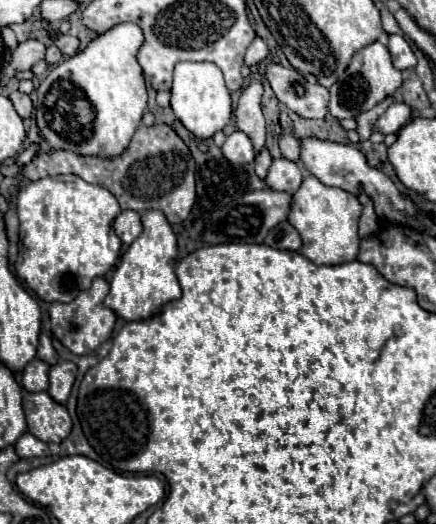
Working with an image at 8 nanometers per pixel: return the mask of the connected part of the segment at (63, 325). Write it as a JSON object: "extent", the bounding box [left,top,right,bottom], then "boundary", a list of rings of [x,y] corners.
{"extent":[50,277,116,355],"boundary":[[[98,277],[92,281],[92,287],[82,291],[74,301],[70,303],[52,303],[50,307],[50,321],[52,321],[52,333],[62,341],[64,347],[68,347],[76,355],[84,355],[88,351],[94,351],[100,347],[104,341],[110,339],[116,315],[112,309],[104,307],[104,299],[108,295],[110,285],[106,279]]]}

